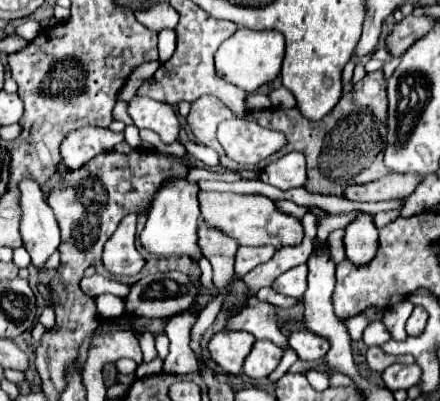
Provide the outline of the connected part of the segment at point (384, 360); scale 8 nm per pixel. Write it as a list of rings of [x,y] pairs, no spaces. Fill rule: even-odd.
[[[373,346],[373,348],[369,348],[369,352],[367,352],[367,362],[369,362],[369,368],[371,368],[371,370],[383,372],[387,366],[391,366],[391,364],[395,364],[395,362],[413,364],[415,358],[413,358],[411,354],[405,354],[405,356],[391,356],[391,354],[385,354],[381,348]]]

